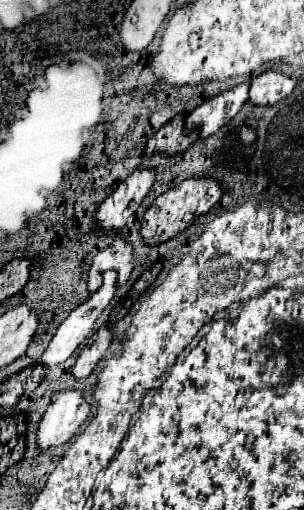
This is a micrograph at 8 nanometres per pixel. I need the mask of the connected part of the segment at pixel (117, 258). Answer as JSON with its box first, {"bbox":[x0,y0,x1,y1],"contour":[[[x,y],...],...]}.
{"bbox":[88,241,134,293],"contour":[[[116,241],[110,243],[110,247],[102,249],[94,259],[92,259],[92,269],[88,273],[88,289],[90,293],[100,287],[102,273],[108,269],[116,269],[120,273],[120,285],[124,285],[134,269],[134,249],[126,241]]]}

